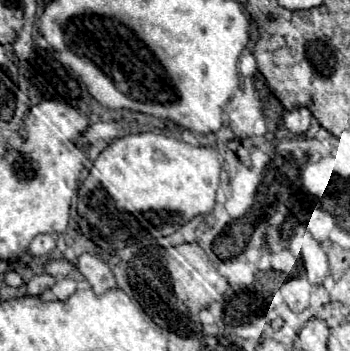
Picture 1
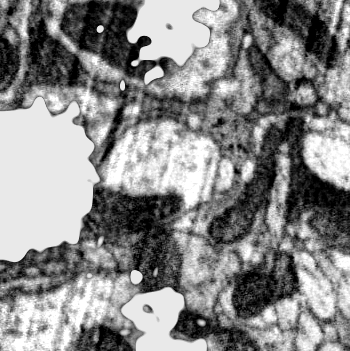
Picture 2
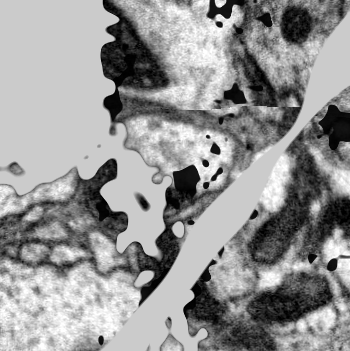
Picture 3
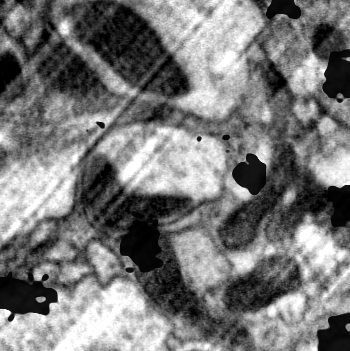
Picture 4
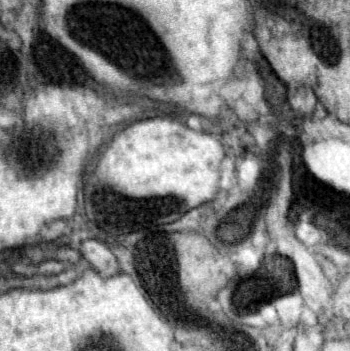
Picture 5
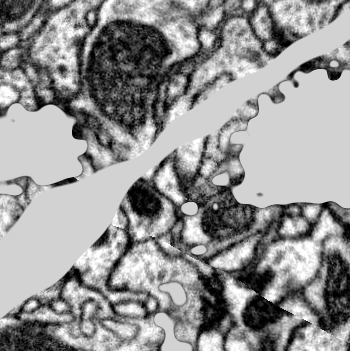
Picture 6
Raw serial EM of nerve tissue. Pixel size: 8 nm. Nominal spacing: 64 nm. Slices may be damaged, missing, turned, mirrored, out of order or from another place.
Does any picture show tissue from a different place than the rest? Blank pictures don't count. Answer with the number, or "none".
6

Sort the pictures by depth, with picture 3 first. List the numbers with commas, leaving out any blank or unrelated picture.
3, 4, 1, 5, 2

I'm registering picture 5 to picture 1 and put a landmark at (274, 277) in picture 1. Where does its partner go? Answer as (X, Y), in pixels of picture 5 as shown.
(280, 263)

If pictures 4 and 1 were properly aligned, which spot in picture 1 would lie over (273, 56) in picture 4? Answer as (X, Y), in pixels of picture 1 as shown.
(267, 70)

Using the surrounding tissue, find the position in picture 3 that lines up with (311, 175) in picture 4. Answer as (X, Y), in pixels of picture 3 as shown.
(331, 181)

